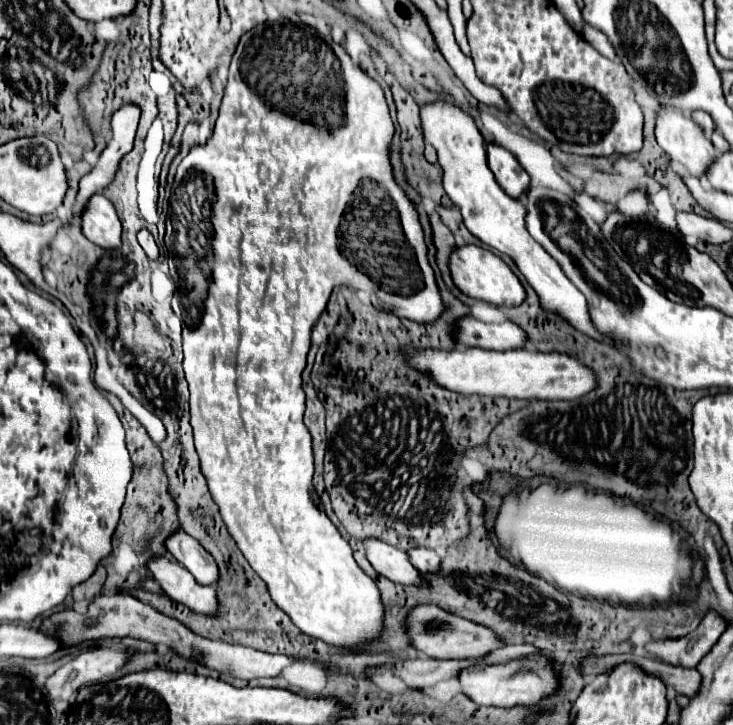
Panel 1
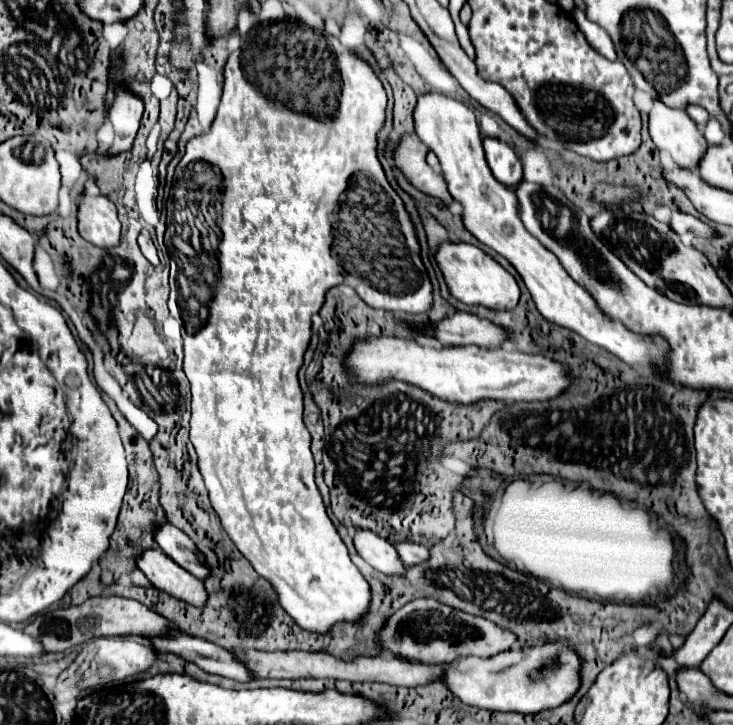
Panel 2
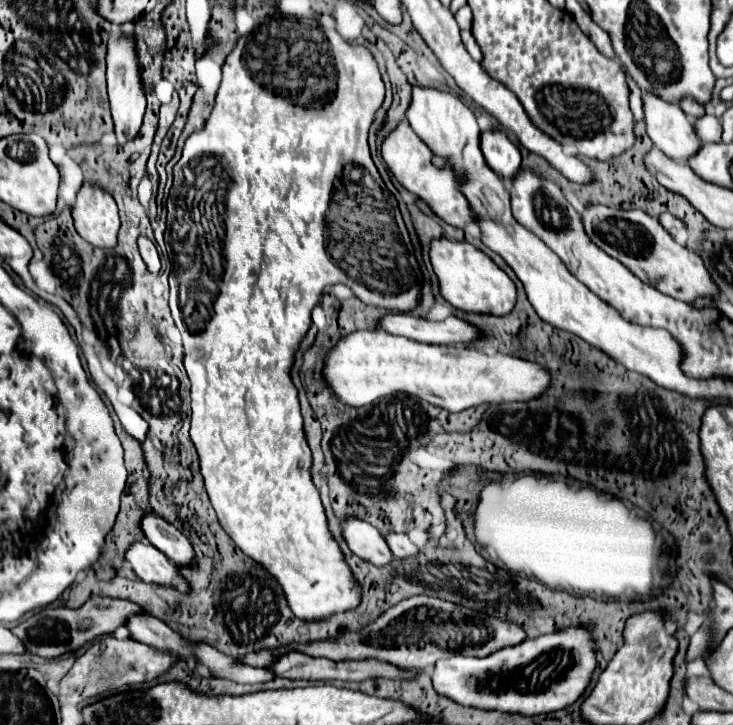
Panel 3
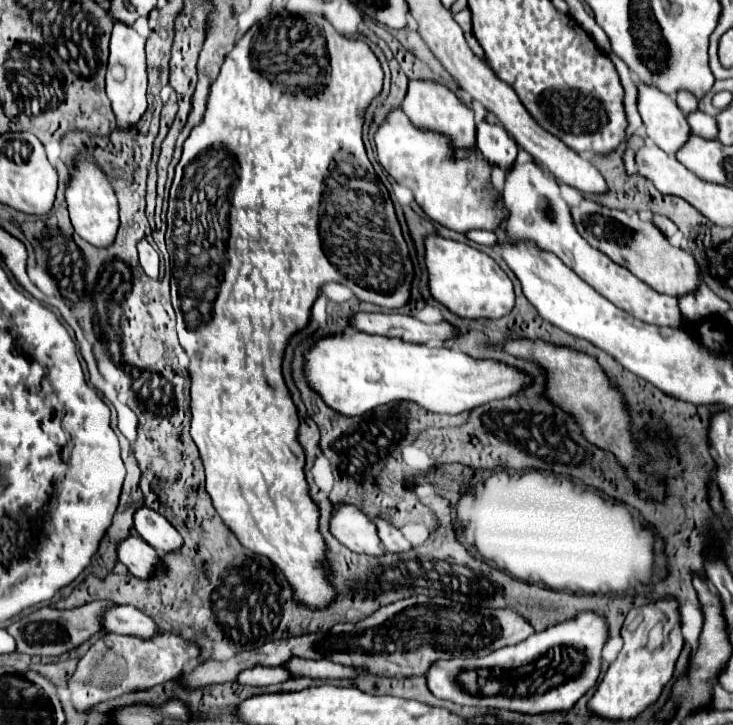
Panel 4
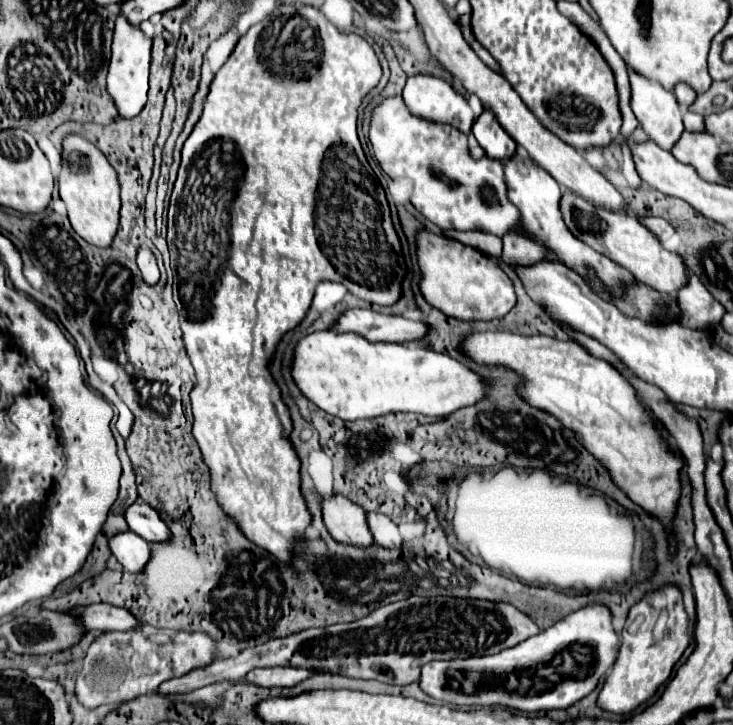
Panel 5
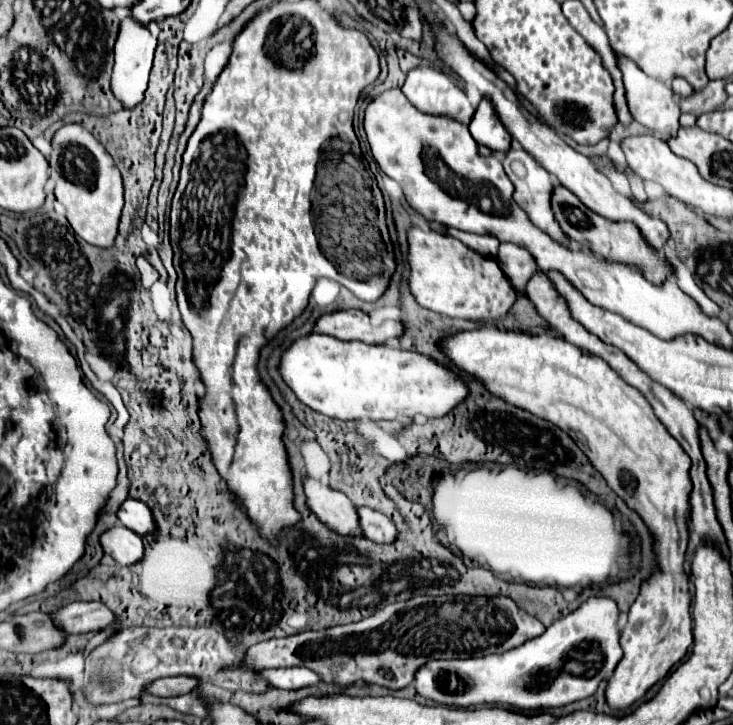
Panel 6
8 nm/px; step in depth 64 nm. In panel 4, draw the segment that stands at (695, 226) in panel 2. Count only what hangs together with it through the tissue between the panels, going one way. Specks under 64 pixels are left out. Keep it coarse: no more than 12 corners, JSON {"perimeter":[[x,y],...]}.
{"perimeter":[[654,216],[654,226],[670,238],[678,228],[666,216]]}

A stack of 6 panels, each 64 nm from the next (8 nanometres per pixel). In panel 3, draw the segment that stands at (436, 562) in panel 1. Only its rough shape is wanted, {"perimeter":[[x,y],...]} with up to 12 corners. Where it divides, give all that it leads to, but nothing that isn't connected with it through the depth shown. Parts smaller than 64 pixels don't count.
{"perimeter":[[386,534],[386,544],[396,558],[412,556],[418,548],[406,534]]}

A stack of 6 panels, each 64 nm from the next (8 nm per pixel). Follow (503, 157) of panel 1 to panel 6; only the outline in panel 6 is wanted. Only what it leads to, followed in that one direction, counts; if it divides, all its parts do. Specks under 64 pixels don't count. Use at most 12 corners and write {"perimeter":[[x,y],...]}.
{"perimeter":[[488,98],[470,122],[470,134],[490,150],[506,152],[512,140]]}

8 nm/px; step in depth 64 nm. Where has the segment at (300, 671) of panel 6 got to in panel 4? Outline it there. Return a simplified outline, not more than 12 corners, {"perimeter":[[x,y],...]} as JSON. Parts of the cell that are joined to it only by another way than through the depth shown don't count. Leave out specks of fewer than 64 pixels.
{"perimeter":[[284,666],[248,668],[238,682],[250,686],[270,686],[290,680]]}

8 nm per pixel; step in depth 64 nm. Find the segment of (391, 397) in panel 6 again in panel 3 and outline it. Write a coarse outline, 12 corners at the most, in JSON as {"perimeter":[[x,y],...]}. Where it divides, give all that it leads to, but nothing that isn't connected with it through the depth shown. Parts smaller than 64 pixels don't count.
{"perimeter":[[358,330],[324,358],[332,396],[448,412],[530,400],[536,362]]}

